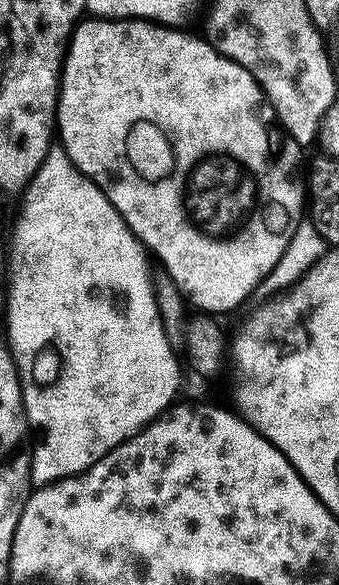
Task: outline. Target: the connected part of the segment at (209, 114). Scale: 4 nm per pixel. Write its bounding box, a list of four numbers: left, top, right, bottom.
[55,17,307,313]

